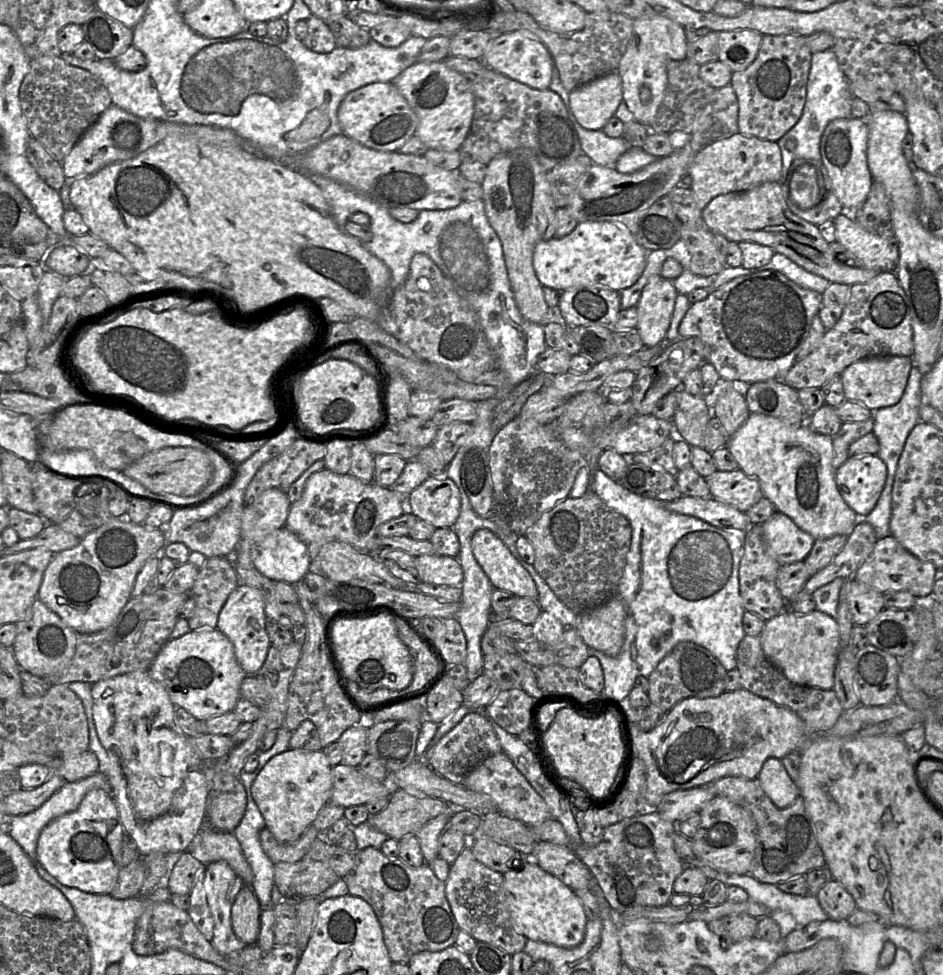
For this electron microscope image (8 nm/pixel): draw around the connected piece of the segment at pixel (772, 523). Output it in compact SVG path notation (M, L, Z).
M779 511L760 525L766 551L780 566L804 561L815 542L810 534Z

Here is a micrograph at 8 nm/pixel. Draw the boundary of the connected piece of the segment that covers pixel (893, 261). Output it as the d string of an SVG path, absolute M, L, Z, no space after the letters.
M847 212L839 214L833 222L835 241L858 258L861 267L895 273L899 249L894 235L872 234L859 226Z

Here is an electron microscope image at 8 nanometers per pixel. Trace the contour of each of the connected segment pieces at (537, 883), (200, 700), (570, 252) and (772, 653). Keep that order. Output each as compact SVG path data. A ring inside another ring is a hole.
M534 860L520 870L503 873L503 878L512 924L518 934L528 940L566 949L583 942L588 918L580 899L571 888L543 870Z
M201 628L168 640L148 669L150 677L168 693L175 706L179 706L196 719L205 722L209 718L233 711L240 699L240 686L247 674L239 665L234 647L228 637L217 628Z
M580 222L563 238L540 241L533 252L533 268L542 286L560 292L579 286L605 287L620 292L637 282L646 263L647 252L635 237L612 222Z
M817 610L807 614L785 611L765 621L759 638L767 659L789 681L823 690L833 689L835 666L842 646L836 619Z

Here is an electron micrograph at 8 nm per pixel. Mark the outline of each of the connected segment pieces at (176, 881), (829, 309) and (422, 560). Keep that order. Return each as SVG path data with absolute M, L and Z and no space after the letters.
M190 851L183 852L170 872L166 888L172 895L189 895L194 884L203 881L205 866Z
M830 283L821 295L822 301L818 316L826 330L829 330L834 327L842 315L850 298L850 286L841 283Z
M423 555L415 557L415 563L424 583L456 587L463 581L463 570L454 557Z

